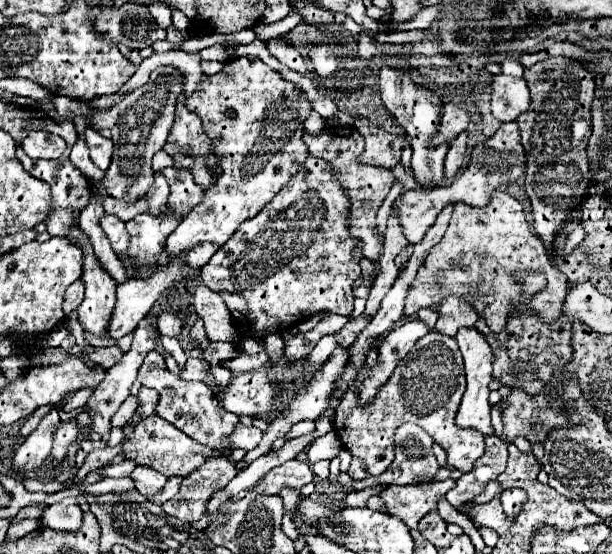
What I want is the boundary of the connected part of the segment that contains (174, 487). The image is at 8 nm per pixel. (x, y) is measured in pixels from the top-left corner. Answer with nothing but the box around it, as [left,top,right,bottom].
[149,477,182,505]

